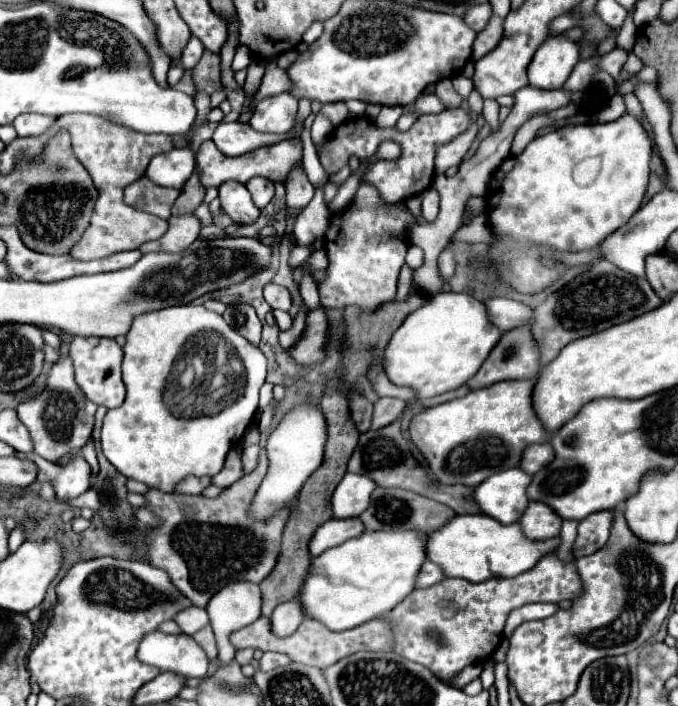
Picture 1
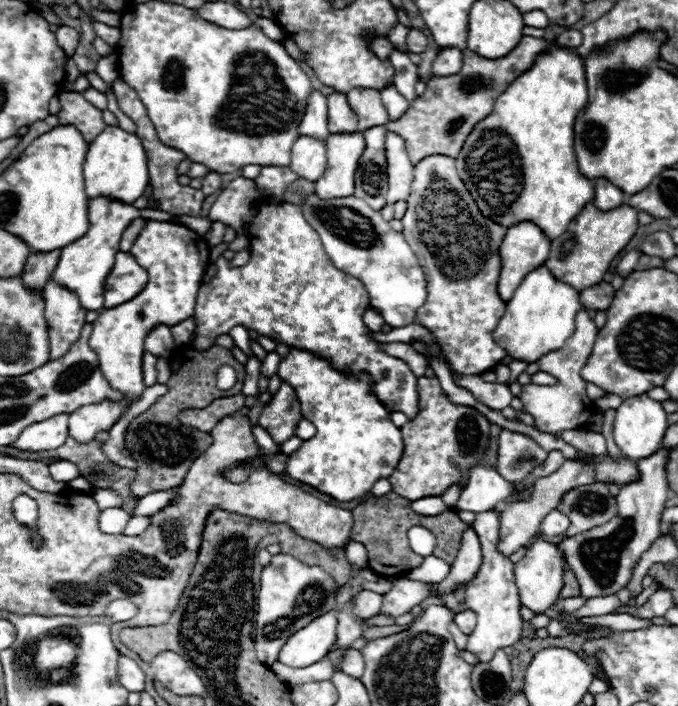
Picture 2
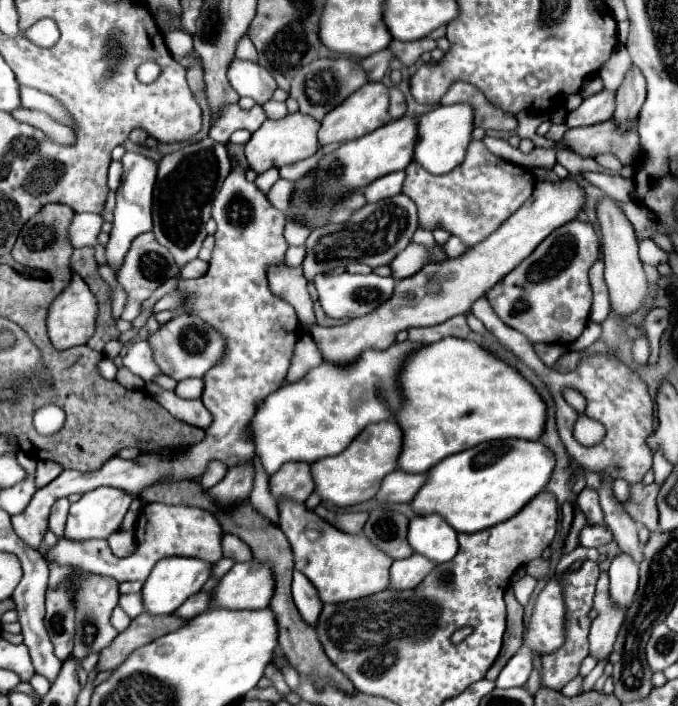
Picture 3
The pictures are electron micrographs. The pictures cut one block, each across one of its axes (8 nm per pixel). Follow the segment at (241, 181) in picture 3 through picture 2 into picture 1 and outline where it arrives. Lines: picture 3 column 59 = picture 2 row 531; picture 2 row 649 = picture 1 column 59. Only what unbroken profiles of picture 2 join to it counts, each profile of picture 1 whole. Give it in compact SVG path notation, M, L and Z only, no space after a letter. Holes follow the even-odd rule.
M18 454L18 458L26 458L38 464L40 472L38 472L38 482L50 482L54 486L54 494L58 500L68 502L74 500L76 496L84 494L90 488L90 470L88 470L88 462L82 456L74 456L70 464L66 466L58 466L54 462L48 462L36 454Z

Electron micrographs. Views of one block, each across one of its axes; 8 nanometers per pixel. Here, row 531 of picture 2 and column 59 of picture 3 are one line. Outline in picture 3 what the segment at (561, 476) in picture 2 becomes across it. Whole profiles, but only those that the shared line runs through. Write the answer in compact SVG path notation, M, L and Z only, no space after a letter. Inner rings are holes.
M66 498L58 500L58 502L52 506L52 514L50 514L50 530L52 530L58 538L64 536L64 524L66 524L68 508L70 508L70 502L68 502Z

